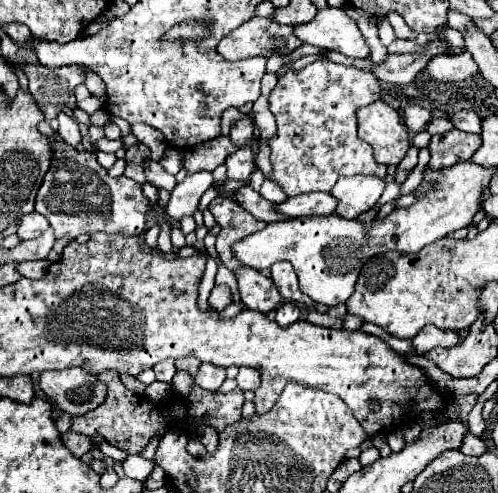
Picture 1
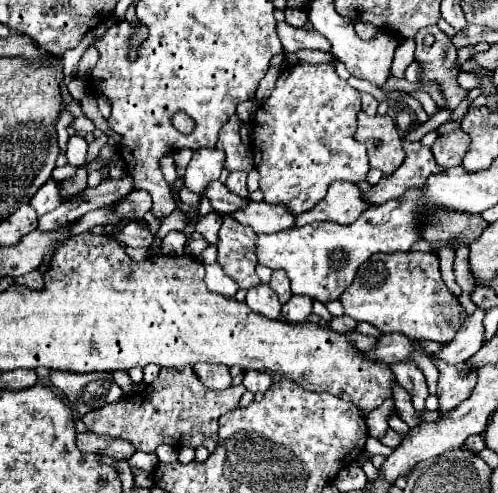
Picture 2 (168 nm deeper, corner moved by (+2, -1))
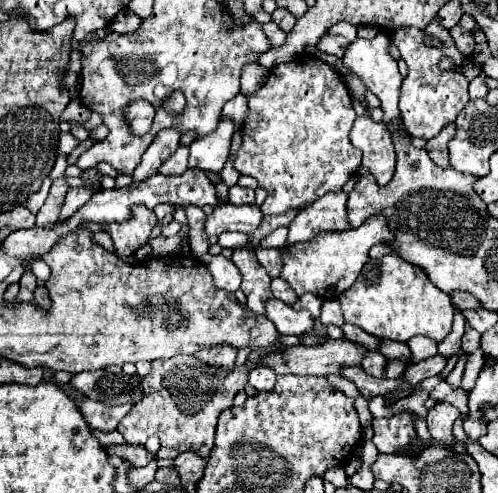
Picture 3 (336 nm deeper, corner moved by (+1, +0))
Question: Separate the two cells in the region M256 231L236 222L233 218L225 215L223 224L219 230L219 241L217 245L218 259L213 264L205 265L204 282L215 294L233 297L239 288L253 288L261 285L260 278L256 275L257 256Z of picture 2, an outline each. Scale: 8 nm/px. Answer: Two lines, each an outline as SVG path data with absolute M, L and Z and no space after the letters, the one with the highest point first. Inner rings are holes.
M225 215L219 230L217 262L224 273L239 284L239 288L249 289L261 285L255 272L258 264L256 250L256 231Z
M217 261L213 264L205 265L204 282L208 290L226 297L235 296L234 294L239 289L239 284L233 278L230 278L228 274L224 273L224 269Z

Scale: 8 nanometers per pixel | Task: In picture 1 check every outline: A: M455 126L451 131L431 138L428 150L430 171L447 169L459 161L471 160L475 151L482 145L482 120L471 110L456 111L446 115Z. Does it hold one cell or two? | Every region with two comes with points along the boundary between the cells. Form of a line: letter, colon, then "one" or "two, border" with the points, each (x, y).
A: two, border (454, 128), (467, 131), (480, 134)

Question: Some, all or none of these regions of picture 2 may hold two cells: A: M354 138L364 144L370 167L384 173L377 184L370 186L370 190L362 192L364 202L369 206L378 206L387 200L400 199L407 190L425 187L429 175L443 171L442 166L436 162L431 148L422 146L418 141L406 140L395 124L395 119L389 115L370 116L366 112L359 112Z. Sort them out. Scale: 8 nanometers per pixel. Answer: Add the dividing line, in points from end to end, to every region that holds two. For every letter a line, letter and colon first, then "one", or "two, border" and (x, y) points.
A: two, border (402, 135), (400, 137), (401, 147), (405, 154), (403, 160), (391, 173), (384, 175)

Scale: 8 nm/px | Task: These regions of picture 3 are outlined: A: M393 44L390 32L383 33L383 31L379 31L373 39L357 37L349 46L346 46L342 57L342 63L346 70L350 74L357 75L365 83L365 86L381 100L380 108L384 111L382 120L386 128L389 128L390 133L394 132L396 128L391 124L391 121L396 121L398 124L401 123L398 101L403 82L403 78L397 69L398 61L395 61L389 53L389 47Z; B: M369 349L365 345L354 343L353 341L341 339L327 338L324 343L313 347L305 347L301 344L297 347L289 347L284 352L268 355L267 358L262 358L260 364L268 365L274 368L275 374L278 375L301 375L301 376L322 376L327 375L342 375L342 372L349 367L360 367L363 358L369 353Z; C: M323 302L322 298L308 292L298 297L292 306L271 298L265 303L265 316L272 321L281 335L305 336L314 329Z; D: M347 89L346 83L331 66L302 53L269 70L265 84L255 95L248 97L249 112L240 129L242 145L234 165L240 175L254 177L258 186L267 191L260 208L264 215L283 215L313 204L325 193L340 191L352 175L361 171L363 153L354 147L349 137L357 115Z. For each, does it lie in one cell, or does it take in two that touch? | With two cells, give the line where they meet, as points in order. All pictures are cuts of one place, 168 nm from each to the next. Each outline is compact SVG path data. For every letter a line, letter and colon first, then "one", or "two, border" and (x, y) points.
A: one
B: one
C: two, border (292, 305), (295, 309), (305, 309), (308, 311), (315, 321)
D: one

